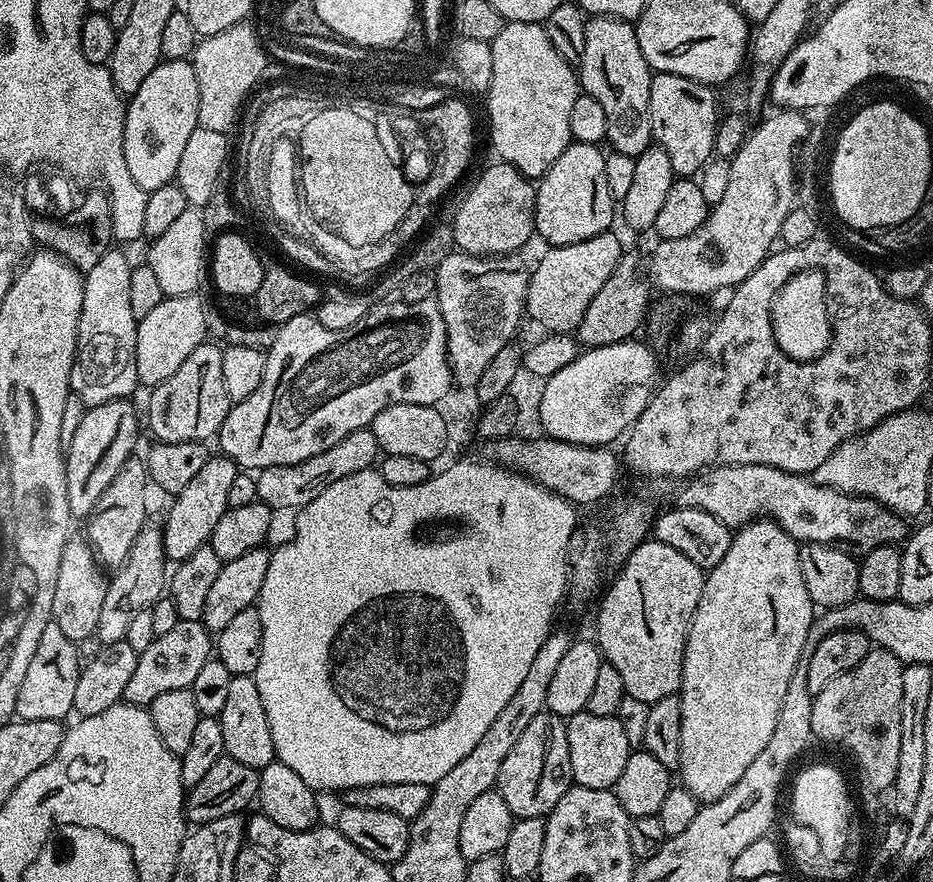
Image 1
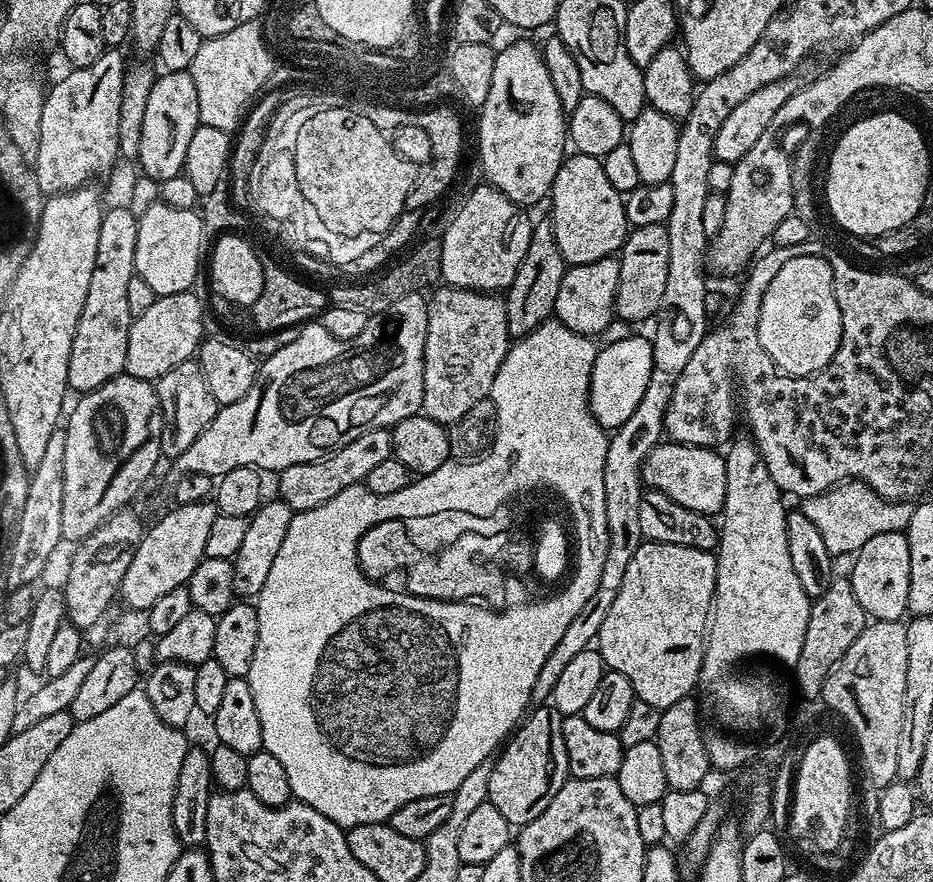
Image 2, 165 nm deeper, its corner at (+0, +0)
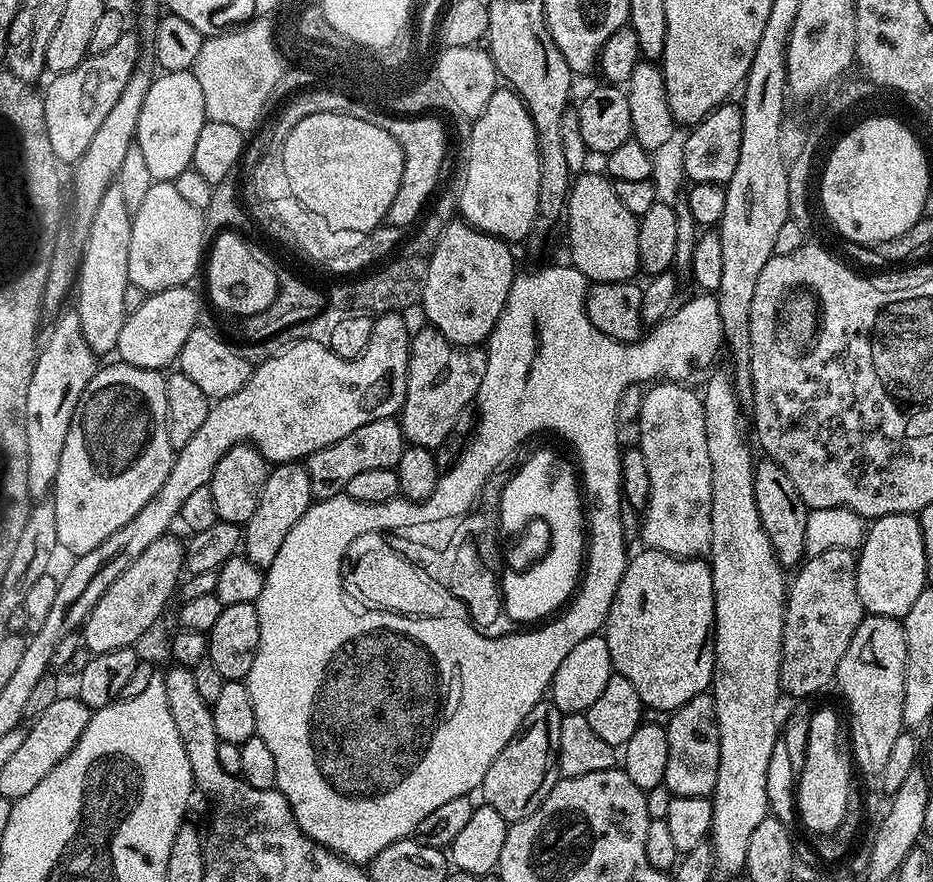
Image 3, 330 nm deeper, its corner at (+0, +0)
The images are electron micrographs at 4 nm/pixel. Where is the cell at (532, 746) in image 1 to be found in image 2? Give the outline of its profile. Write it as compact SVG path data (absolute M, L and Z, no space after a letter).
M533 707L495 757L490 774L488 803L498 810L498 814L502 814L502 818L506 818L509 826L534 822L534 818L538 818L538 814L550 806L550 798L554 798L554 794L558 794L558 790L562 790L564 783L570 779L566 742L562 742L563 721L564 717L557 708Z

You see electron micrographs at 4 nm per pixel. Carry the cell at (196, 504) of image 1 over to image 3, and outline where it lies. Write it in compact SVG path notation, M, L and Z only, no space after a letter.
M169 534L158 538L158 542L150 542L150 546L146 546L146 550L142 550L142 554L138 554L138 558L110 582L106 594L102 594L98 606L94 606L84 622L82 644L85 649L89 648L89 653L131 648L152 624L161 619L168 599L176 596L181 587L180 571L183 573L186 568L185 545L179 544L174 536Z

